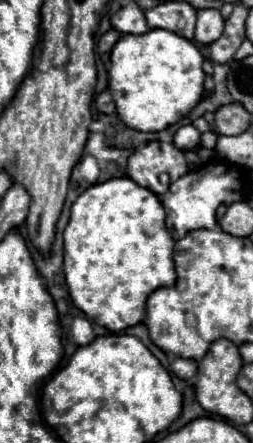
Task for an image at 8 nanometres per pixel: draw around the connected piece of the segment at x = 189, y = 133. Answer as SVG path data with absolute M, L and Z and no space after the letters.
M187 124L187 126L181 126L173 138L173 144L183 150L183 152L189 152L189 150L197 150L201 146L201 132L193 126L193 124Z

